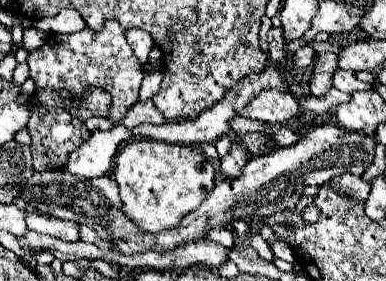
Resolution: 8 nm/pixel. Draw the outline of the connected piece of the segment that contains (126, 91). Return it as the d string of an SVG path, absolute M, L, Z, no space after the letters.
M106 20L100 32L84 28L74 34L46 36L44 44L28 56L28 66L38 88L64 88L74 92L76 98L80 98L82 92L92 84L108 90L112 94L112 112L108 118L114 122L120 122L126 110L138 100L140 82L144 78L140 70L142 66L124 38L124 28L116 20Z

